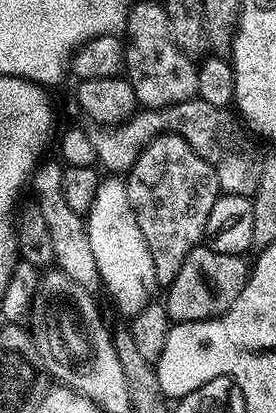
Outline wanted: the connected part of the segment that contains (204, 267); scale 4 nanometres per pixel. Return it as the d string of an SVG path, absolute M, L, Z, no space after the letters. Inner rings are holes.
M206 244L195 246L182 260L182 269L178 276L166 287L166 305L168 315L173 323L201 322L222 316L242 296L242 288L246 288L250 273L249 263L239 254L214 252Z

